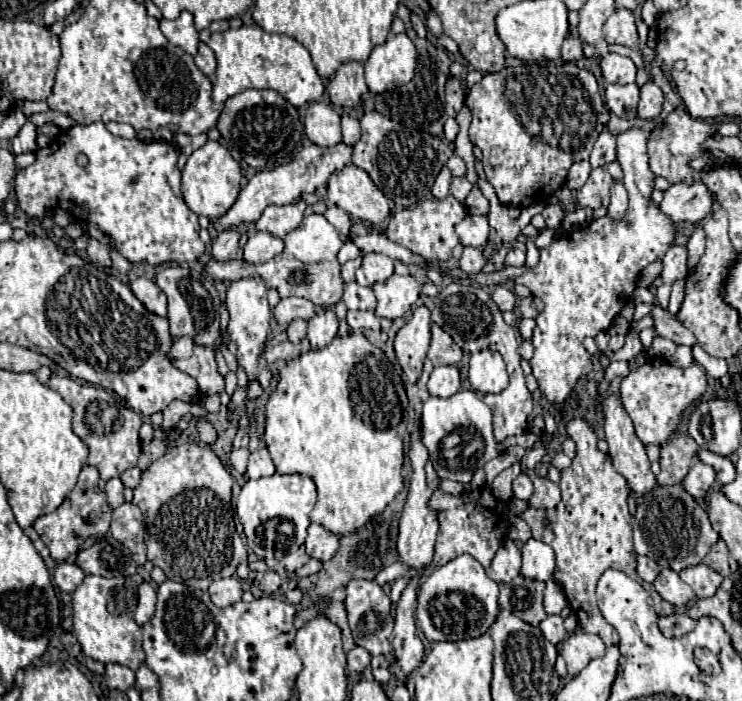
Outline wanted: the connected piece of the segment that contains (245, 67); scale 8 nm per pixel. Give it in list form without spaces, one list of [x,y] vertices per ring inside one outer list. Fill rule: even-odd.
[[[258,24],[242,26],[238,30],[216,32],[210,36],[208,46],[214,50],[218,68],[212,88],[214,102],[226,102],[230,96],[236,96],[244,90],[276,90],[296,108],[302,108],[308,102],[320,100],[324,94],[324,80],[316,72],[310,52],[290,36],[268,34]]]

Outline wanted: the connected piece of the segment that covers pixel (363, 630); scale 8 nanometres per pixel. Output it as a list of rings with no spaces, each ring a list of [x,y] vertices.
[[[354,580],[346,586],[346,612],[348,612],[348,622],[354,634],[354,640],[358,646],[364,646],[372,656],[378,654],[386,654],[392,656],[392,646],[390,646],[390,634],[392,634],[392,622],[388,622],[390,618],[390,610],[392,610],[392,602],[390,598],[384,594],[384,590],[374,582],[374,580]]]

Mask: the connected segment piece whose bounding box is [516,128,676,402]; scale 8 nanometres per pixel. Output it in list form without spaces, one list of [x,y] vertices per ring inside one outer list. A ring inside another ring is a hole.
[[[630,128],[616,140],[618,162],[624,170],[622,182],[630,194],[626,216],[622,220],[604,216],[582,230],[558,236],[548,248],[540,250],[540,262],[516,278],[516,284],[528,286],[544,302],[532,336],[534,356],[530,366],[542,394],[550,402],[564,402],[576,382],[592,372],[592,360],[582,340],[610,328],[612,320],[630,300],[640,272],[648,264],[662,260],[674,242],[674,222],[652,202],[656,176],[648,166],[646,132]]]

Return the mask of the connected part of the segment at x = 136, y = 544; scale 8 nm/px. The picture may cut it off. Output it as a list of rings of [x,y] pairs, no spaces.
[[[124,502],[114,510],[110,534],[122,542],[132,554],[136,564],[146,562],[146,546],[144,546],[144,516],[138,506]]]

